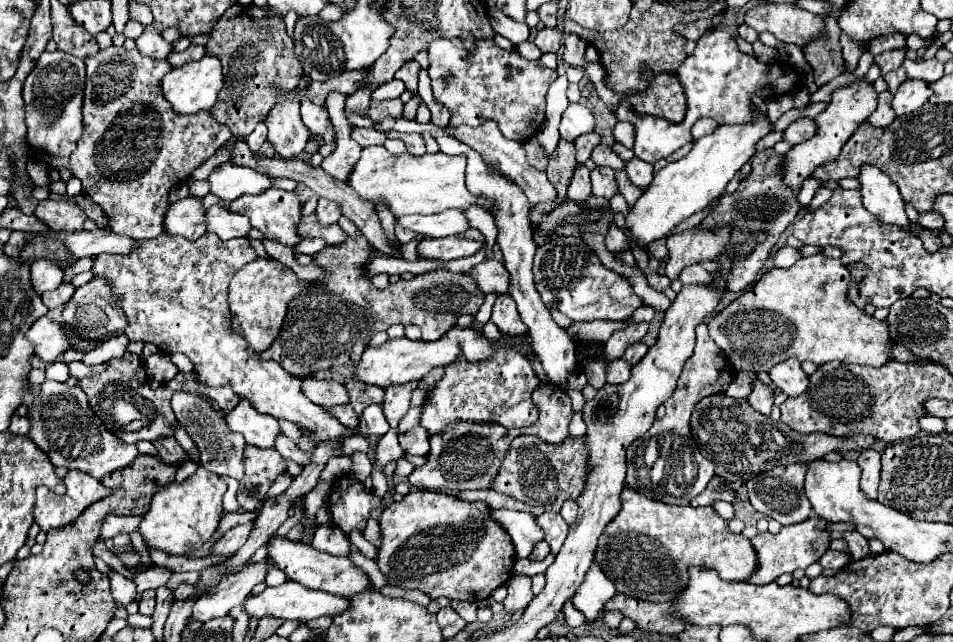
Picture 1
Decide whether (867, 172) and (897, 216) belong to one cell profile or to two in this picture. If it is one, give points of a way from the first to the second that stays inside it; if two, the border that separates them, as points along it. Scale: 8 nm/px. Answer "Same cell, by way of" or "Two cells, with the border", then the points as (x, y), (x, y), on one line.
Same cell, by way of (889, 208)

